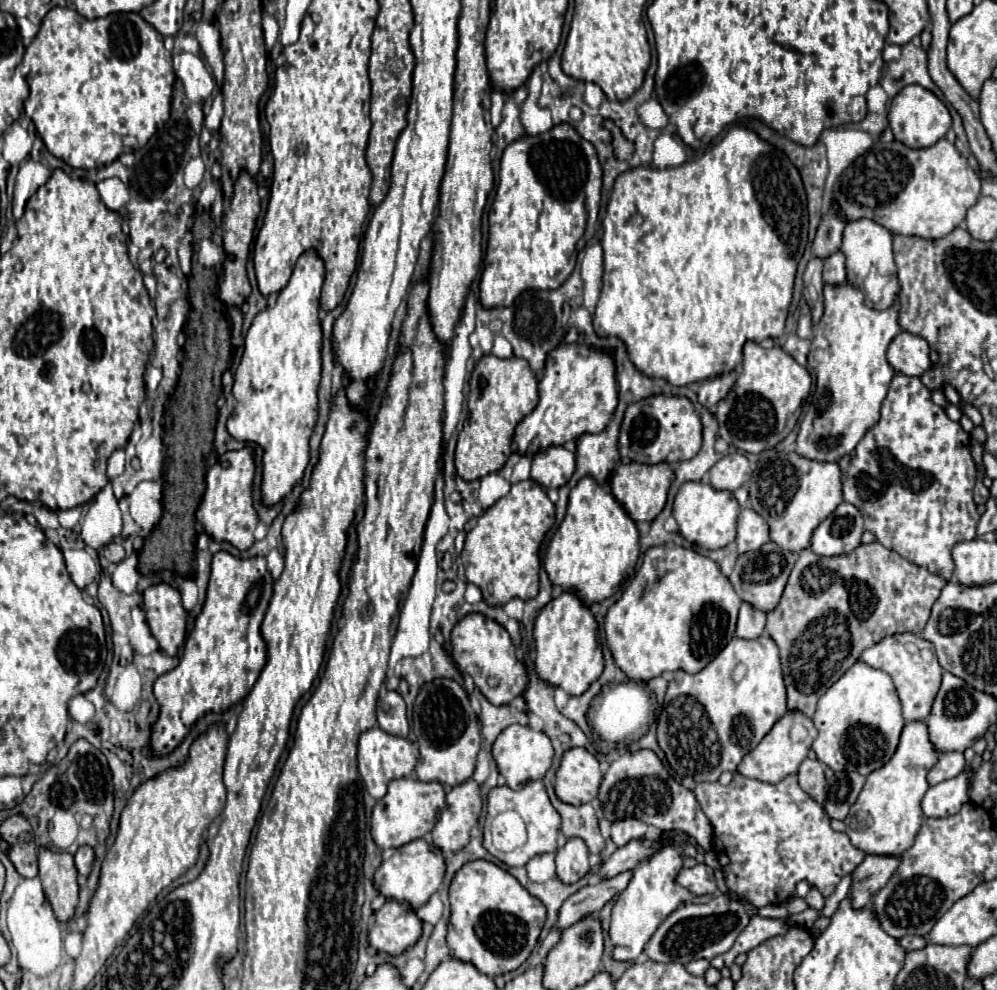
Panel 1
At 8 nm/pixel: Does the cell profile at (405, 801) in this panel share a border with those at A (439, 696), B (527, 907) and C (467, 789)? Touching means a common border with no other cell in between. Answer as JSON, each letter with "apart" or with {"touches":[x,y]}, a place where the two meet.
{"A":{"touches":[430,781]},"B":"apart","C":{"touches":[439,814]}}

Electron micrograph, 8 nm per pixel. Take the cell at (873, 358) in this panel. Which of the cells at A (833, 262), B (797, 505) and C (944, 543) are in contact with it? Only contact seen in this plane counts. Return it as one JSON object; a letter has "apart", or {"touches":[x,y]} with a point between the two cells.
{"A":{"touches":[834,285]},"B":{"touches":[814,459]},"C":{"touches":[874,425]}}

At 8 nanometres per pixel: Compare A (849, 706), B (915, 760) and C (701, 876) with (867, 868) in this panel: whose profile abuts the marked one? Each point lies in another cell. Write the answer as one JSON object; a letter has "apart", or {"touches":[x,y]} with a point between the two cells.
{"A":"apart","B":{"touches":[883,855]},"C":"apart"}

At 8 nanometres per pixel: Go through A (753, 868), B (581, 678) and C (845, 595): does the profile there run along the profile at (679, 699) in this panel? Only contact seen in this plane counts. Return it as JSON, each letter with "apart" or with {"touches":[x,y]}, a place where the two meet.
{"A":{"touches":[706,782]},"B":"apart","C":{"touches":[780,668]}}

